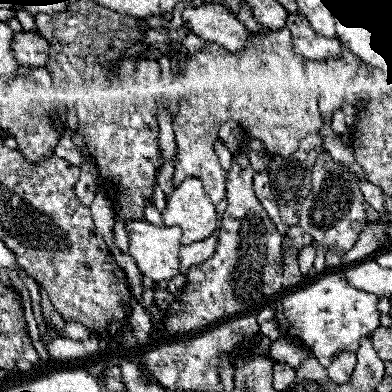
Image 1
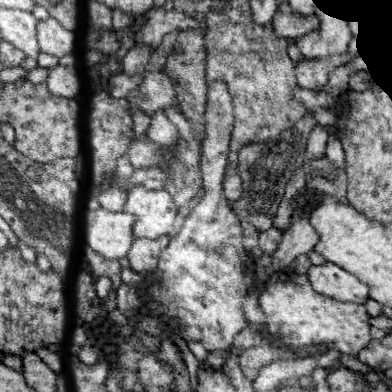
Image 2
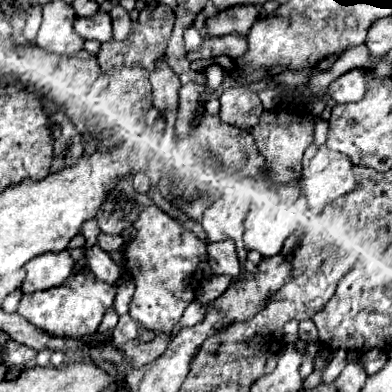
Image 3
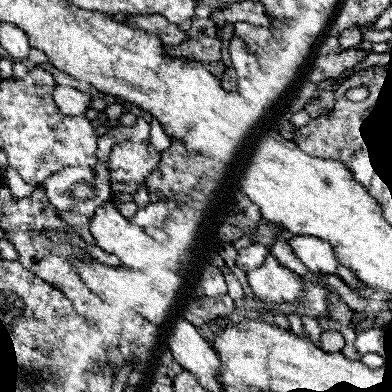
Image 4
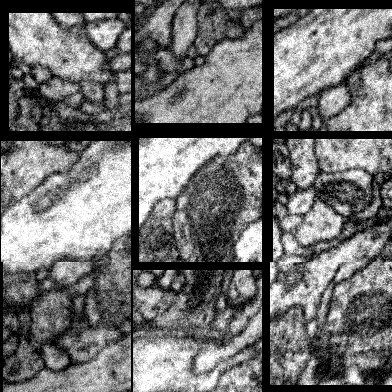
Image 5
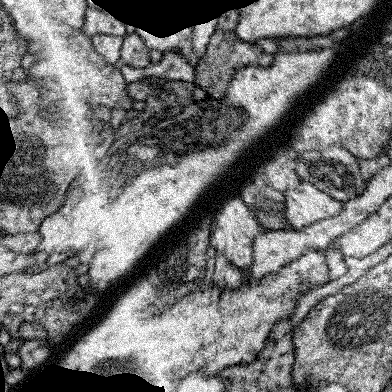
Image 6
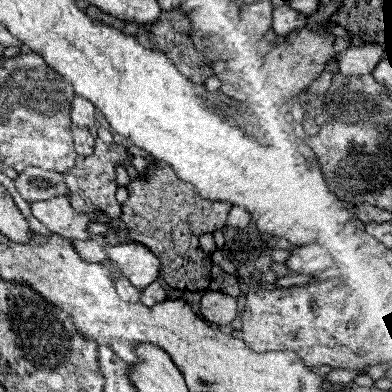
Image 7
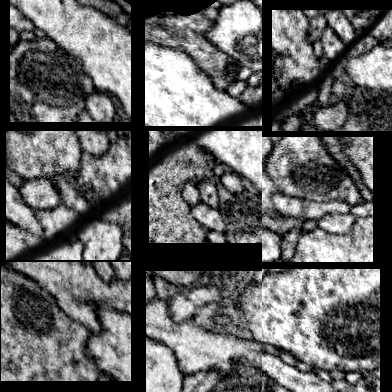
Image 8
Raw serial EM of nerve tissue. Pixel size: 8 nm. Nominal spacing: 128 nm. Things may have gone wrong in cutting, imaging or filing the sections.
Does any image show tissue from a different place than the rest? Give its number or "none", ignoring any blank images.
none

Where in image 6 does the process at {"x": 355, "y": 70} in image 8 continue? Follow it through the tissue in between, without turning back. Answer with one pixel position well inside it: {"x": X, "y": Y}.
{"x": 42, "y": 69}

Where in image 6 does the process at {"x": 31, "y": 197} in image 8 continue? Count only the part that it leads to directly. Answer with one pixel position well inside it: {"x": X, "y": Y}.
{"x": 337, "y": 175}

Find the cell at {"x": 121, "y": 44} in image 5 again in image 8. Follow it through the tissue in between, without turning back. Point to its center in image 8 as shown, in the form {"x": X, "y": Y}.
{"x": 316, "y": 27}

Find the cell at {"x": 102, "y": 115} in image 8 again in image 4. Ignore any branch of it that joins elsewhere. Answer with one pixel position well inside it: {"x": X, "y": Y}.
{"x": 72, "y": 102}

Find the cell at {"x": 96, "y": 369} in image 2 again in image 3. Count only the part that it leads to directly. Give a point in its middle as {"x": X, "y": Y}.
{"x": 270, "y": 389}

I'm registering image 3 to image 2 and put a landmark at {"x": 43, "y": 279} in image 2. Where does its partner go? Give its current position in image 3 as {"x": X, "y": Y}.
{"x": 366, "y": 273}

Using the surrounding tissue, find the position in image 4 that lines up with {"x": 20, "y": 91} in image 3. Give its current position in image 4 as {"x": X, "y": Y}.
{"x": 353, "y": 83}

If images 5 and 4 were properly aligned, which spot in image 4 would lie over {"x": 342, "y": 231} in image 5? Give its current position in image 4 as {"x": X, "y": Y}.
{"x": 78, "y": 236}

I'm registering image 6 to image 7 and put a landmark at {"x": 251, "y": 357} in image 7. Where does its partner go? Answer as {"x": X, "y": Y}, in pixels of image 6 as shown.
{"x": 115, "y": 320}

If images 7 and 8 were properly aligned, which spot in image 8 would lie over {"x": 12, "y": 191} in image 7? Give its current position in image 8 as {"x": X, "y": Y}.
{"x": 31, "y": 201}

